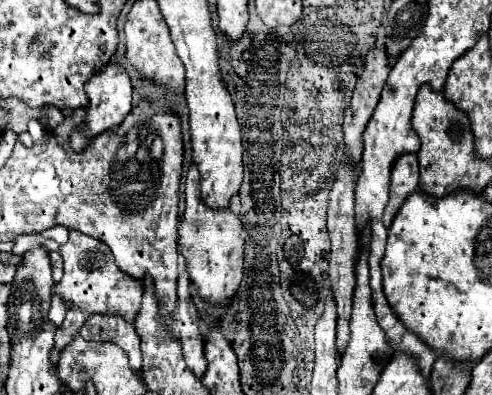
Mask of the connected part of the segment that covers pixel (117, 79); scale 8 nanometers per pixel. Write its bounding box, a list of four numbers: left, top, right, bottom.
[69,62,131,152]

